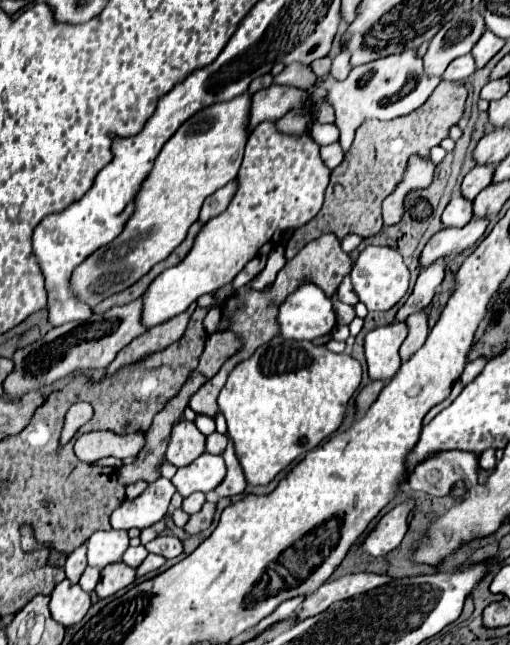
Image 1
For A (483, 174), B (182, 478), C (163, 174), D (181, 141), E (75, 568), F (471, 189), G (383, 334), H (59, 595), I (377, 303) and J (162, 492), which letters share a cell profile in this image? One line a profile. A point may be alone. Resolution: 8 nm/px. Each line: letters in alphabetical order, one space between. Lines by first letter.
A F
B
C D
E
G
H
I
J

